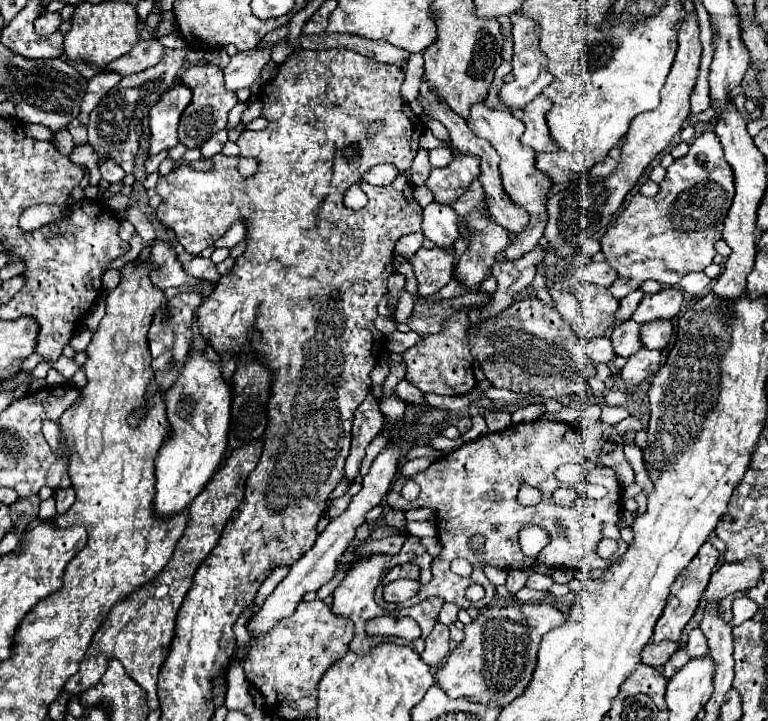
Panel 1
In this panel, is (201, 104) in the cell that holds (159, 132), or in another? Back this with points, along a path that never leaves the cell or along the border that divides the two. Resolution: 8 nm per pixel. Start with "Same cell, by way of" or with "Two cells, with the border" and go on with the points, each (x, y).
Two cells, with the border (178, 82), (187, 86), (187, 89), (192, 91), (192, 101), (182, 112), (182, 117), (180, 118), (178, 126), (179, 143)

